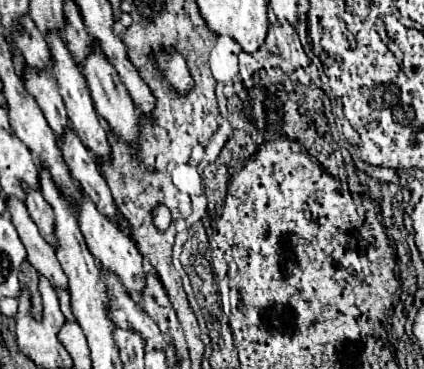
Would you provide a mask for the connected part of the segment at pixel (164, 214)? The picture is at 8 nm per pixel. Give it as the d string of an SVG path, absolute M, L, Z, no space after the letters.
M158 205L158 209L154 211L154 225L164 231L170 225L170 211L164 205Z

